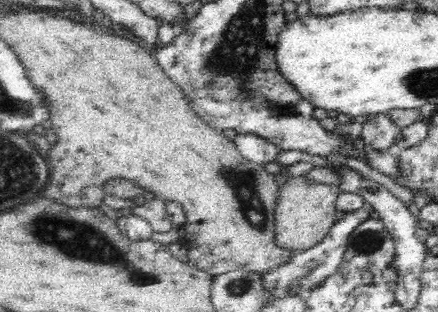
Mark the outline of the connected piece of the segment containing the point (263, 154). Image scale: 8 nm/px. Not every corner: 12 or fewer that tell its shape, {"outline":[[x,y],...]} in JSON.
{"outline":[[251,132],[237,134],[235,144],[247,162],[273,164],[277,144]]}

